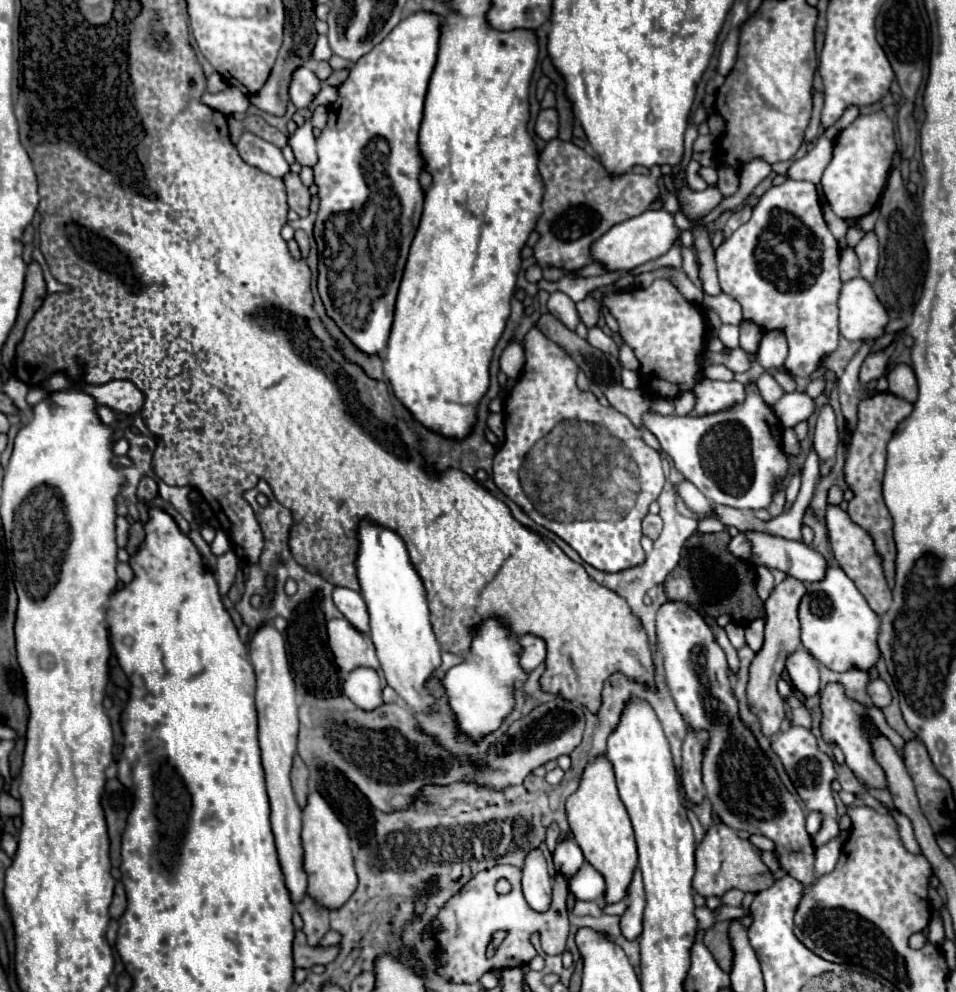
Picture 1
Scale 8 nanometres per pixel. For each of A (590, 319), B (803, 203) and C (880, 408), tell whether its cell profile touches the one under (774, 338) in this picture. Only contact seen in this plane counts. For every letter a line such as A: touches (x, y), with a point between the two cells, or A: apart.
A: apart
B: touches (786, 342)
C: apart

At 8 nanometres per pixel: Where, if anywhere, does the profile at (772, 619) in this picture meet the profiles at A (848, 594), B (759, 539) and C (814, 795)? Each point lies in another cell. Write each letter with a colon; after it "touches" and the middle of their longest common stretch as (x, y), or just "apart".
A: touches (798, 615)
B: touches (797, 579)
C: touches (777, 732)

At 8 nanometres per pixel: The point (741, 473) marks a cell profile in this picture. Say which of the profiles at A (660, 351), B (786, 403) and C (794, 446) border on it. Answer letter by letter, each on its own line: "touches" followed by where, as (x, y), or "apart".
A: touches (722, 411)
B: touches (776, 417)
C: touches (782, 445)

